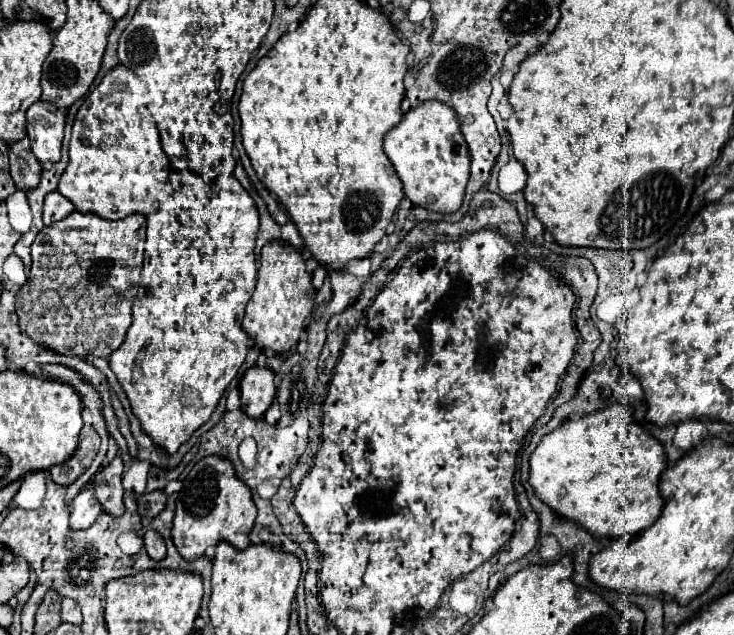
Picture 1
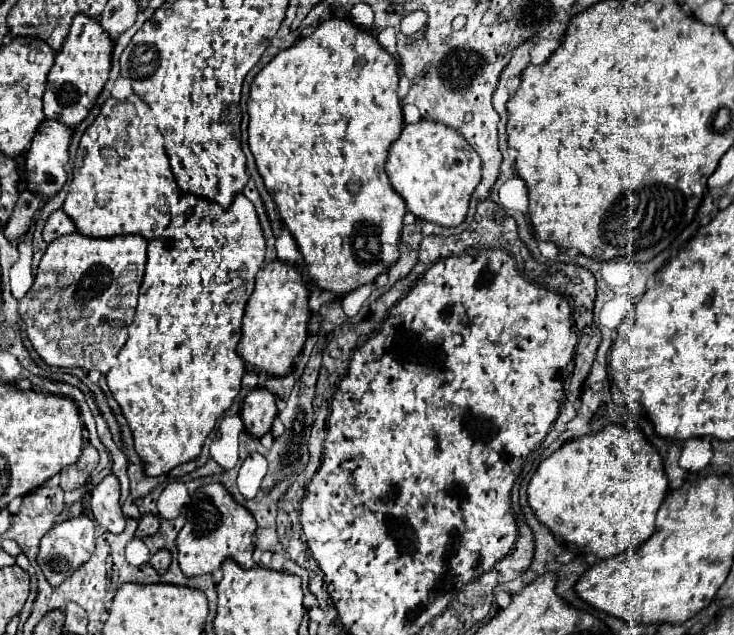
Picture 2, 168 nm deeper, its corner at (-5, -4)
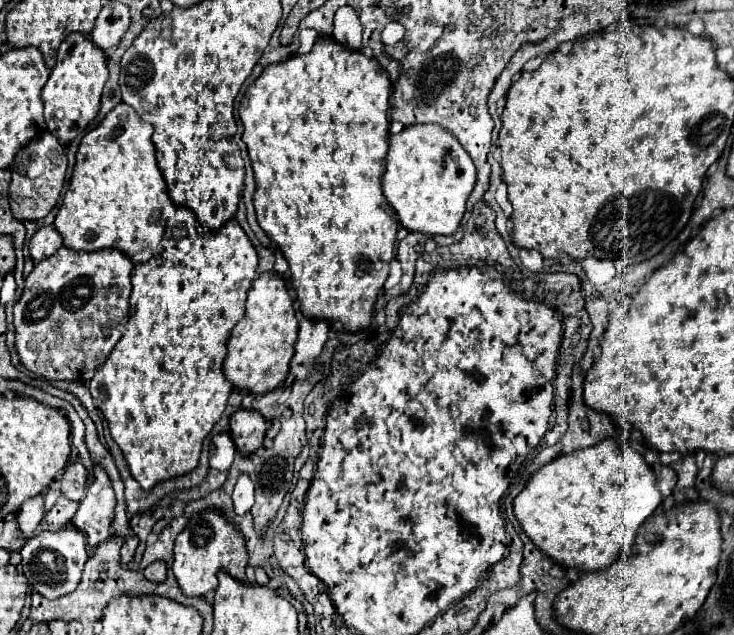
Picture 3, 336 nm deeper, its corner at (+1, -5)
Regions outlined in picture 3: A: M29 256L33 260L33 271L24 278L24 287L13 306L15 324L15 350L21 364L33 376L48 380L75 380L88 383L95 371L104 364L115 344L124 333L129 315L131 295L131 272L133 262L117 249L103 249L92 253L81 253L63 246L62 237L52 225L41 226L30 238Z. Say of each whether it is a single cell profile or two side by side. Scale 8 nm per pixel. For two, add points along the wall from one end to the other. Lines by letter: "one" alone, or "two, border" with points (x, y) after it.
A: two, border (62, 246), (55, 253), (34, 263)

